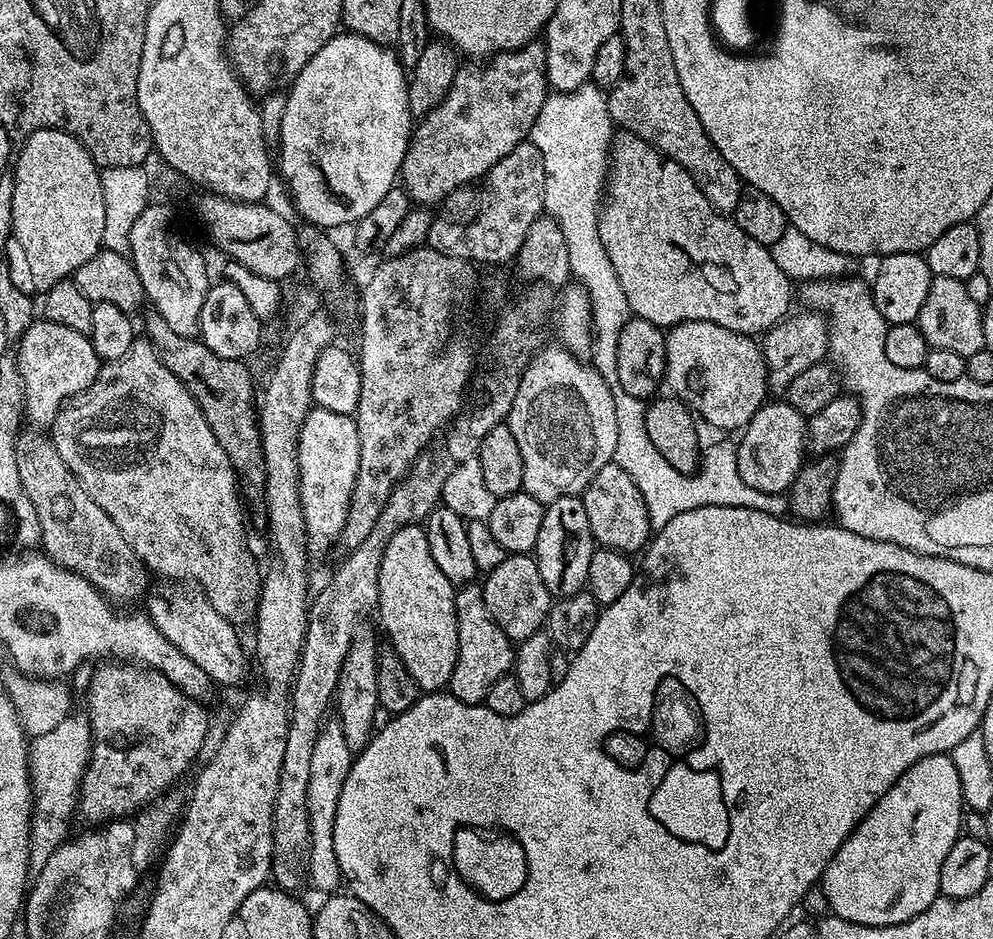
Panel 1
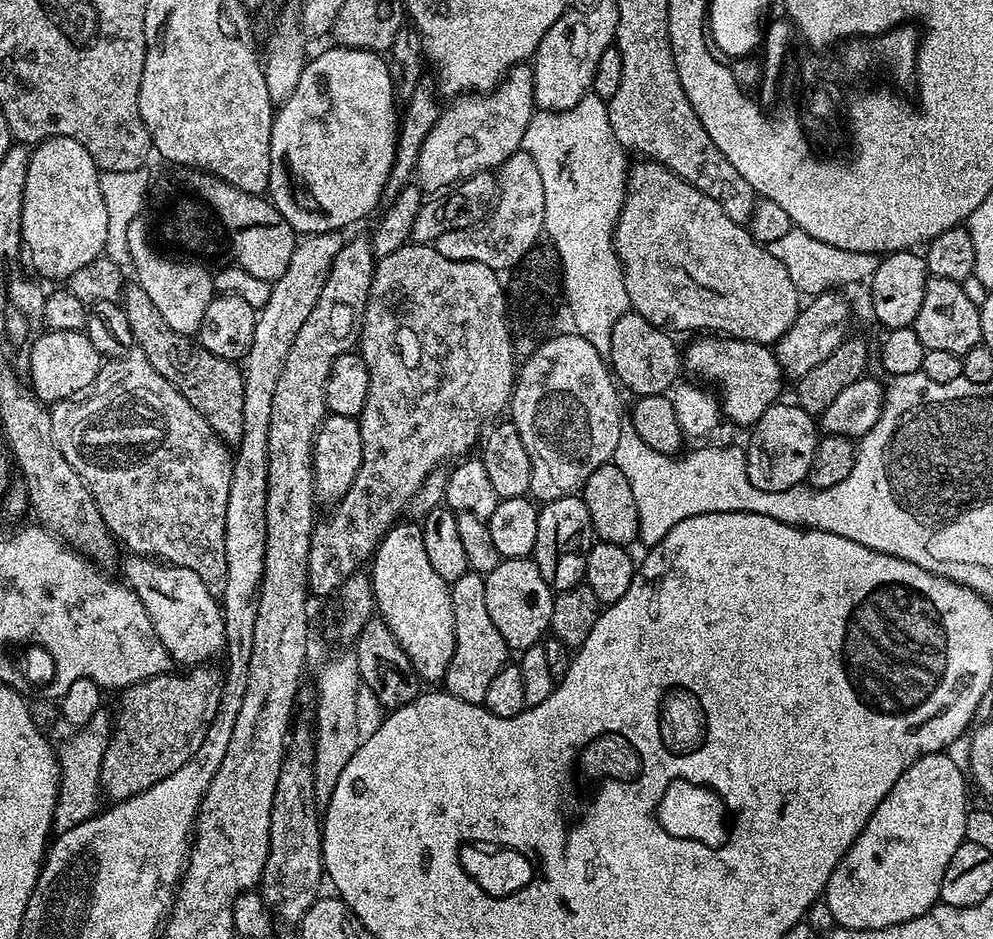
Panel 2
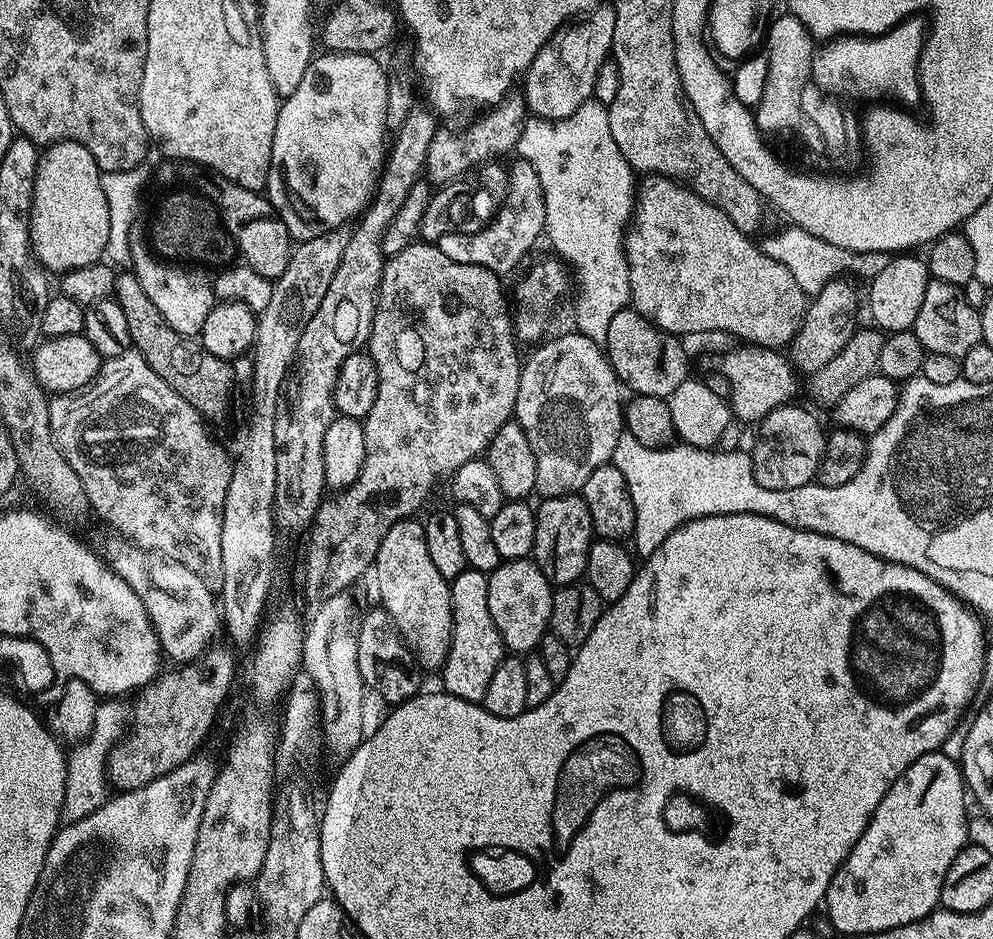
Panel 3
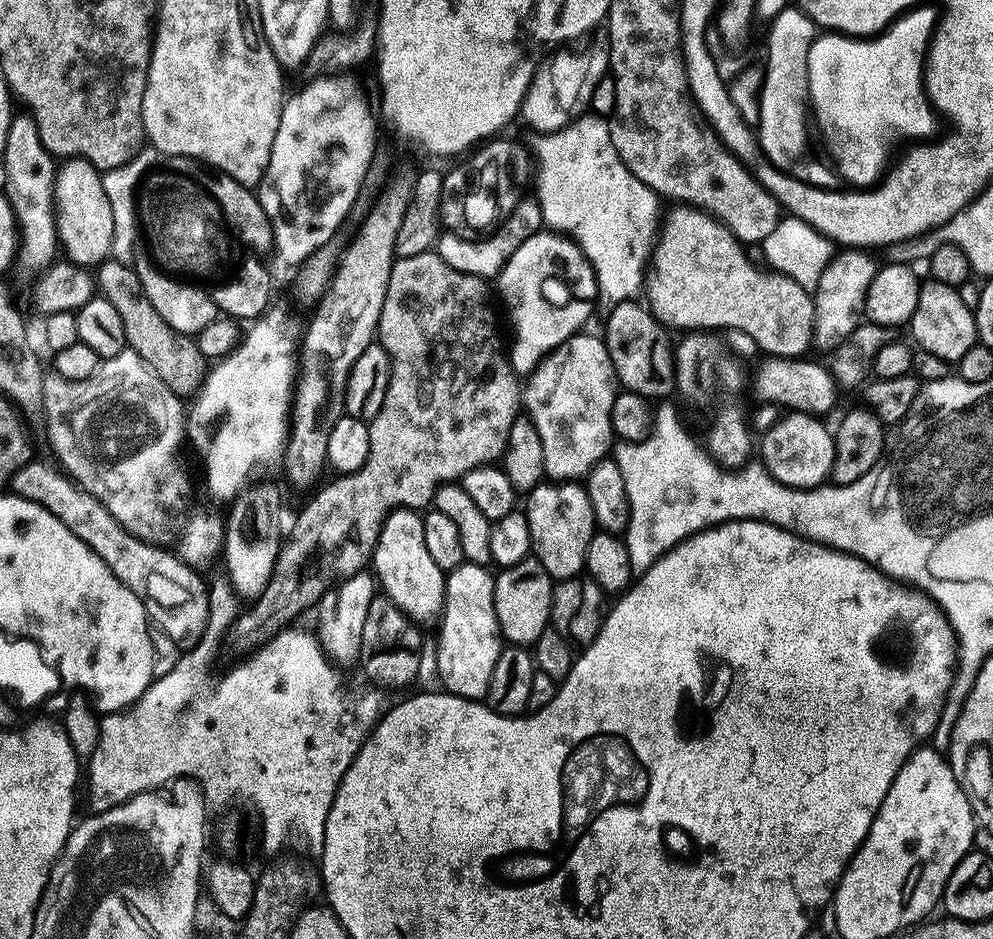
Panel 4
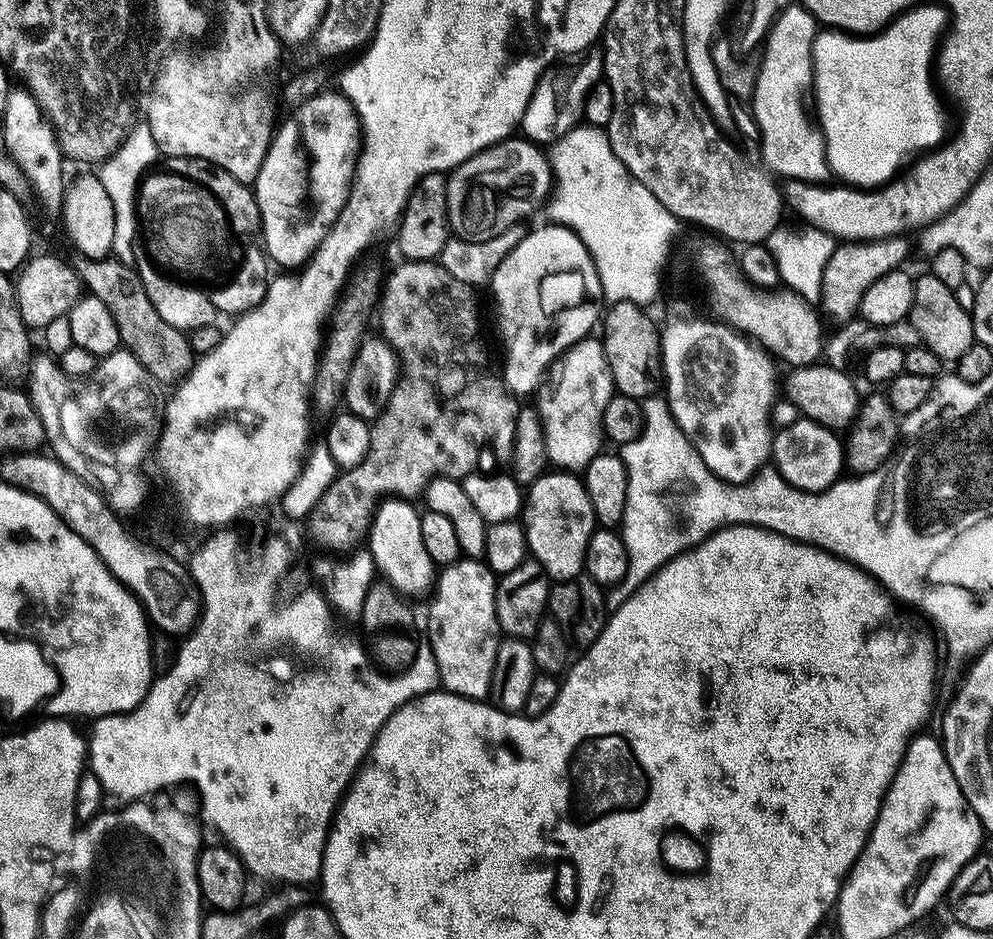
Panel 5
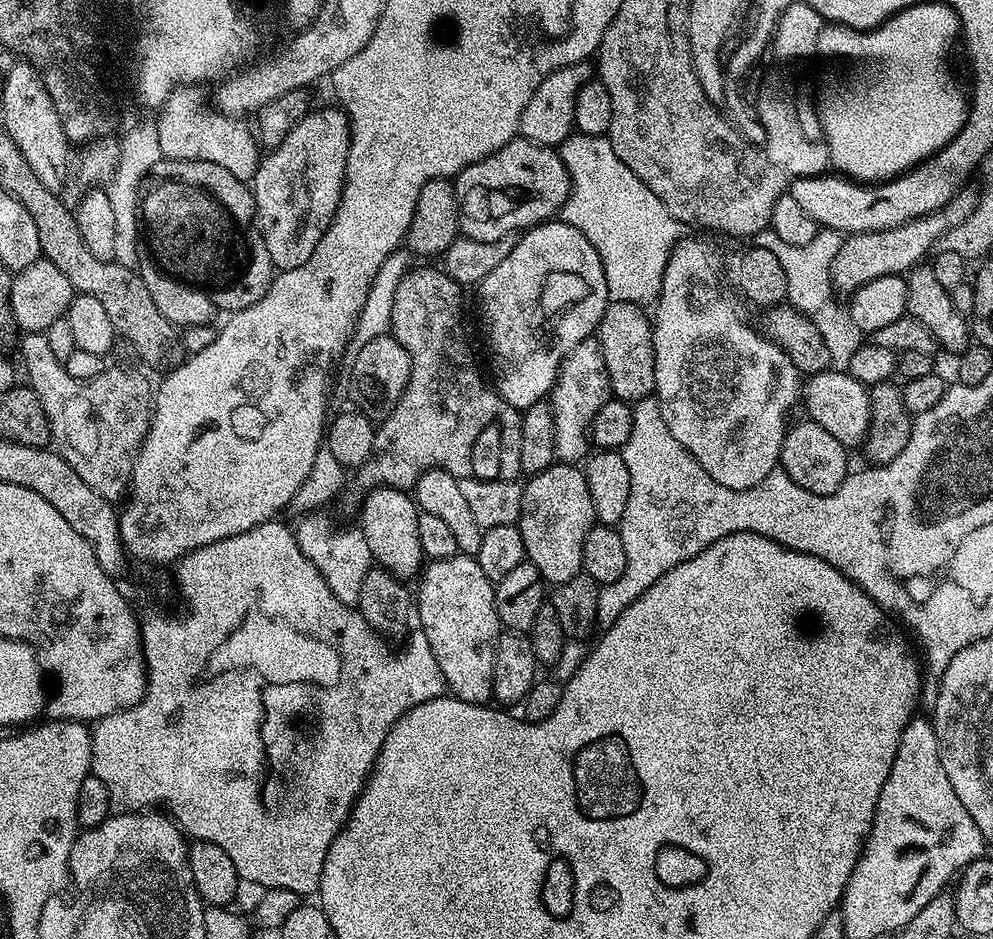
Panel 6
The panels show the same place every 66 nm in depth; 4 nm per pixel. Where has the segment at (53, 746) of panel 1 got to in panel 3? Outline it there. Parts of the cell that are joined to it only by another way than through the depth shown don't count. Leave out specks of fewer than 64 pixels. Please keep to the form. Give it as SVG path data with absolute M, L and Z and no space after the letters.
M116 698L99 703L92 736L67 755L67 790L61 812L65 823L73 824L81 821L82 818L89 817L109 799L107 762L115 746L123 739L126 722L131 723L135 719L135 707L127 700L129 699Z

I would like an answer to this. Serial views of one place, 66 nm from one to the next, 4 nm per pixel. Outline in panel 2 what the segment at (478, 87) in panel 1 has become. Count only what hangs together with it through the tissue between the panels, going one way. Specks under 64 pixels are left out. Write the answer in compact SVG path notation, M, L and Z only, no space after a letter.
M527 63L511 68L503 82L491 92L460 94L453 100L456 101L449 108L447 105L441 111L438 122L434 122L434 130L426 134L426 142L422 142L422 150L418 154L415 179L425 193L432 192L428 194L443 193L461 181L479 177L479 172L499 169L514 153L521 151L520 143L526 134L526 126L530 126L530 118L537 111L536 99L532 93L532 70Z

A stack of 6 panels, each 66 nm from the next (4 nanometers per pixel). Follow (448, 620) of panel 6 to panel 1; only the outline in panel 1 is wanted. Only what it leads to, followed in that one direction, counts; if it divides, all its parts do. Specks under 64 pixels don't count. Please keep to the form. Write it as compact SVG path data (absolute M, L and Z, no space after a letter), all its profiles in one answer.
M483 583L462 584L456 588L456 625L458 626L458 658L454 662L454 674L450 678L447 691L454 698L467 704L483 705L490 688L503 676L509 675L514 668L513 641L509 640L502 626L498 626L498 622L490 618L490 610L486 610Z

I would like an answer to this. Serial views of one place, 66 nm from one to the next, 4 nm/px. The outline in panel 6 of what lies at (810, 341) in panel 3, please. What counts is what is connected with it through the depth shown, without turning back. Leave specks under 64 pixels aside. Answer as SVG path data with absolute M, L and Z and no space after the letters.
M965 186L939 212L919 216L916 220L906 222L902 226L894 226L890 230L853 232L847 238L841 239L840 249L834 254L834 258L827 268L827 279L830 281L831 287L833 284L838 291L851 294L862 286L866 286L866 282L874 282L874 278L898 276L917 267L923 261L920 259L924 255L927 257L933 251L934 245L941 236L946 235L950 228L961 224L976 209L977 199L977 189Z

